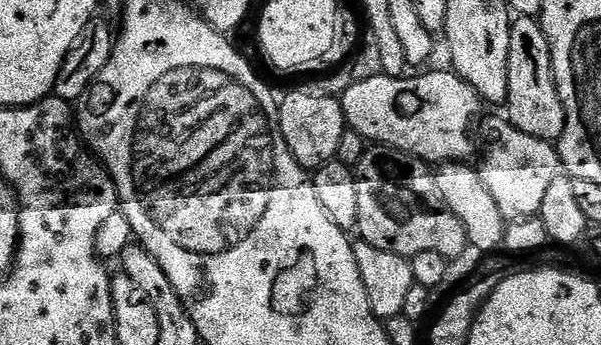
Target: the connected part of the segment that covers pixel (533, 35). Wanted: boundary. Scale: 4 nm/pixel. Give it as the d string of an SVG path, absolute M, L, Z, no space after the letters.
M535 17L512 18L511 51L507 55L507 120L519 131L540 141L561 140L565 126L565 108L555 83L551 47L540 20Z

